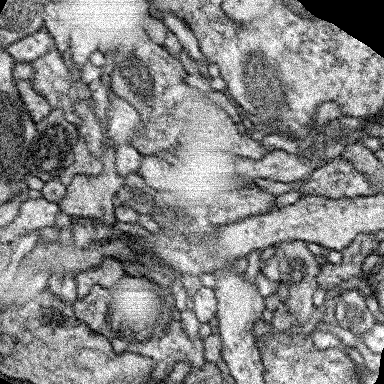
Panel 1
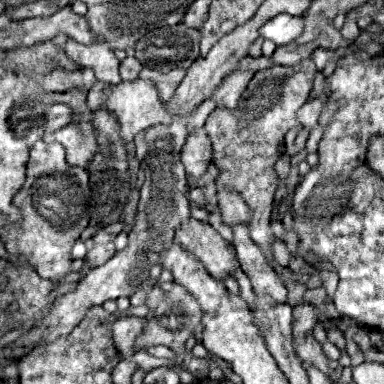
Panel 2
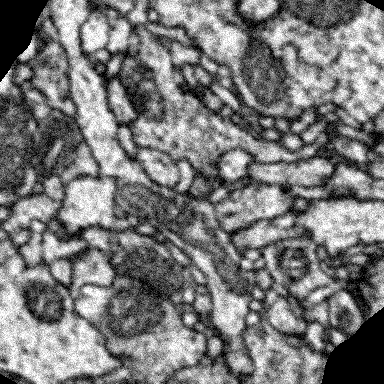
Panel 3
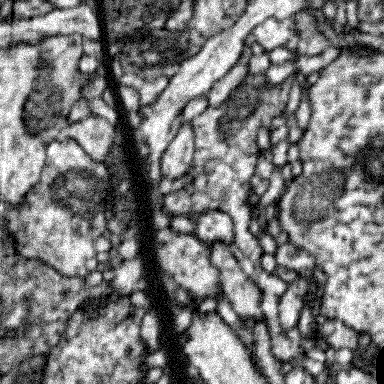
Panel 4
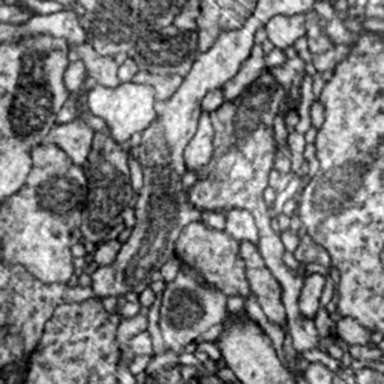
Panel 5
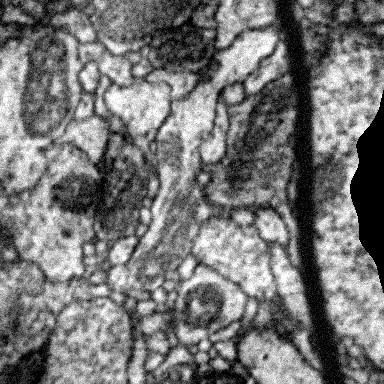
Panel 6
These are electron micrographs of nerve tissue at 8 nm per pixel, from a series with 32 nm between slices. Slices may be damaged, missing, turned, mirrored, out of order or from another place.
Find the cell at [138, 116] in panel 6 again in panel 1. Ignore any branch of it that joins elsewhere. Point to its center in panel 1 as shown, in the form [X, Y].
[90, 195]

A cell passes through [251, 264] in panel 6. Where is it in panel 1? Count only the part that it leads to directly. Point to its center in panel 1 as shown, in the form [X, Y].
[230, 206]

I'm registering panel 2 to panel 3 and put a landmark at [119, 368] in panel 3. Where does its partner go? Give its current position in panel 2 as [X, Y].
[3, 214]

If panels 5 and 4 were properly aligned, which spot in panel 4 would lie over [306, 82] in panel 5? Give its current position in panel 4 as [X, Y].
[292, 86]

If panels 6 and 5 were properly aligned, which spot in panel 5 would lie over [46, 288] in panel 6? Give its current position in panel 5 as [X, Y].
[34, 290]

